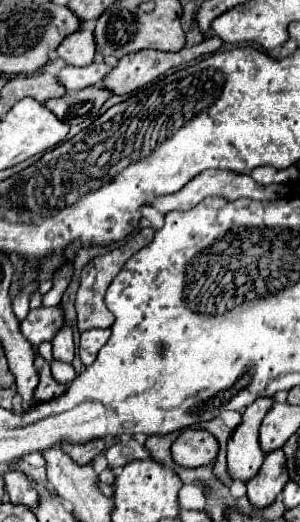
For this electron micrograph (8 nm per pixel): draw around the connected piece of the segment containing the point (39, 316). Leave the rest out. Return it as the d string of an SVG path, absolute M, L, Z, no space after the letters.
M40 307L30 309L28 317L20 323L20 329L22 335L36 347L42 341L52 341L62 323L64 323L62 307Z

